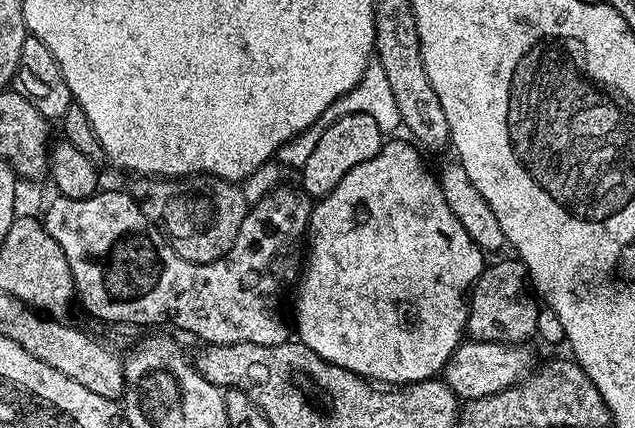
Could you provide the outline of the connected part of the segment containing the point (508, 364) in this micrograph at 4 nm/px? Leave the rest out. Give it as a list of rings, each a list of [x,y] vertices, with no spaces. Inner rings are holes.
[[[469,339],[457,346],[456,353],[444,368],[442,379],[461,401],[471,402],[478,398],[486,398],[490,394],[498,394],[510,386],[519,384],[533,368],[532,352],[523,343],[499,344]]]

